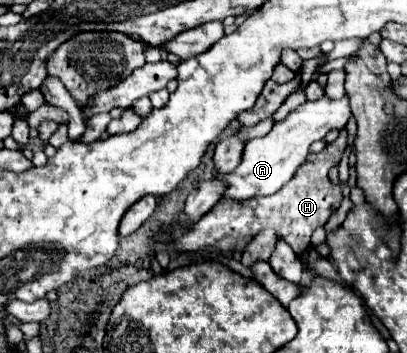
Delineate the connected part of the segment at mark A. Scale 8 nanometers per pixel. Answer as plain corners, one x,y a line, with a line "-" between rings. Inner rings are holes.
344,96
342,100
330,100
320,98
314,102
304,102
298,110
288,114
282,122
274,124
272,130
262,138
252,138
246,142
246,150
242,154
242,164
232,170
230,174
216,174
214,178
226,184
226,190
222,198
228,200
246,200
254,196
268,196
280,190
306,162
306,156
310,152
310,144
316,140
324,140
324,136
338,128
342,130
350,118
350,104

